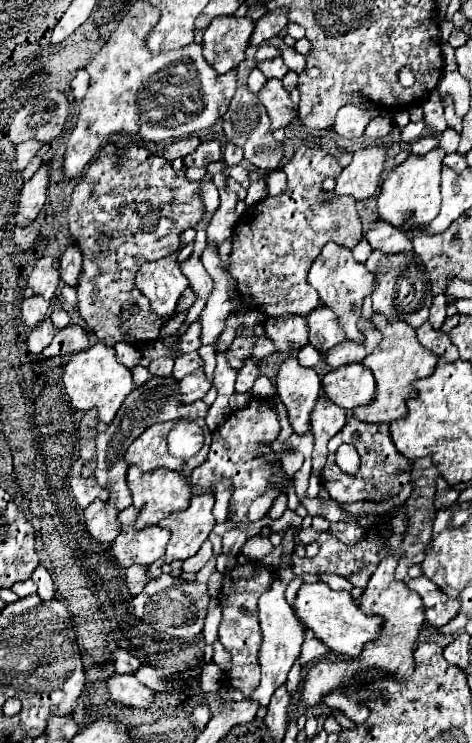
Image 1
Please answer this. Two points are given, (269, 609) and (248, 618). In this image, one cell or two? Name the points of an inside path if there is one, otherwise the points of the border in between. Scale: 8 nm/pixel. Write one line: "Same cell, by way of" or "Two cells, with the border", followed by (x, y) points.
Two cells, with the border (249, 698), (261, 680), (261, 666), (258, 660), (258, 652), (261, 646), (258, 600), (263, 591), (268, 590), (269, 583), (272, 583), (273, 571)

